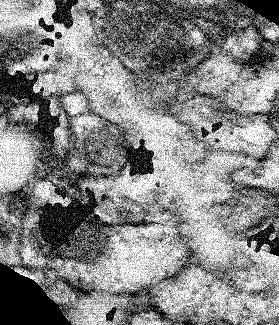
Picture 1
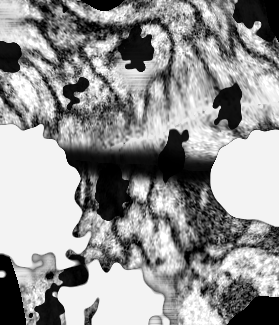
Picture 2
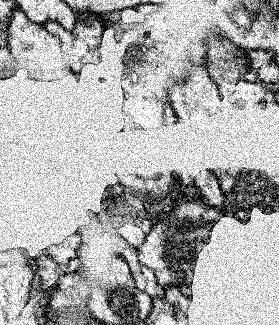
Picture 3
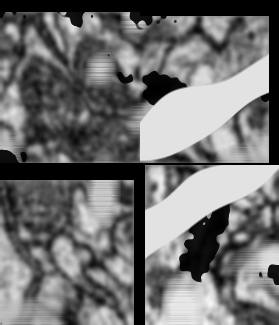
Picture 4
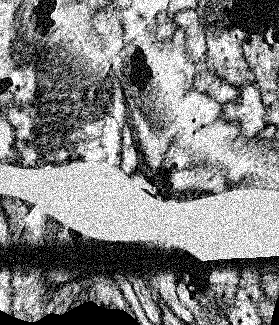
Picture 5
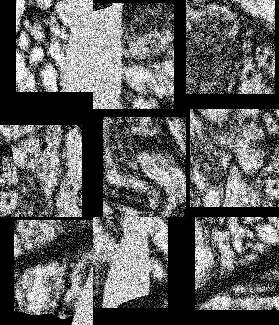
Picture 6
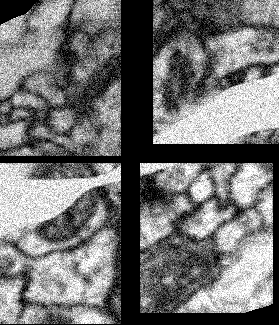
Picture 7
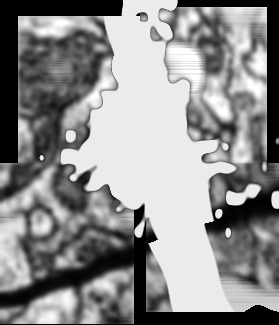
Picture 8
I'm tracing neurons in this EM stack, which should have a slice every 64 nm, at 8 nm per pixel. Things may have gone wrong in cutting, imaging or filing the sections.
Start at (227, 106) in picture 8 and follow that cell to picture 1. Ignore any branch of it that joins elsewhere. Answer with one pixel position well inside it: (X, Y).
(30, 41)

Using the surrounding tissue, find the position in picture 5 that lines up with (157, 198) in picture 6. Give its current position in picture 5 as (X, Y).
(175, 152)

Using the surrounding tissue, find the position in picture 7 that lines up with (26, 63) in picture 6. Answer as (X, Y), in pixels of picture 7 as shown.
(32, 108)

